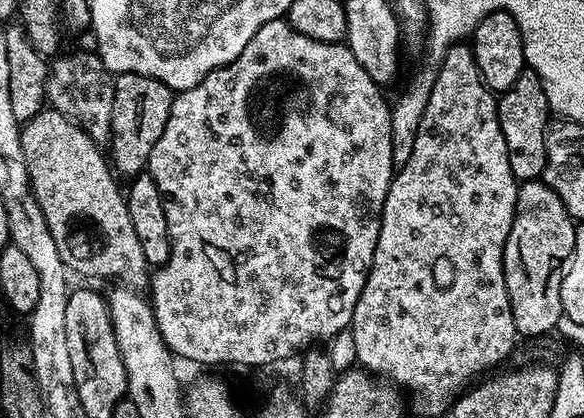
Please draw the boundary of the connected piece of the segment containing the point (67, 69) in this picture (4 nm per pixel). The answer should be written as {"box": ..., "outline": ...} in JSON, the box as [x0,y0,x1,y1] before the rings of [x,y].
{"box":[47,52,114,144],"outline":[[[95,52],[63,54],[51,63],[48,71],[47,105],[77,122],[97,144],[107,143],[112,136],[114,75]]]}

